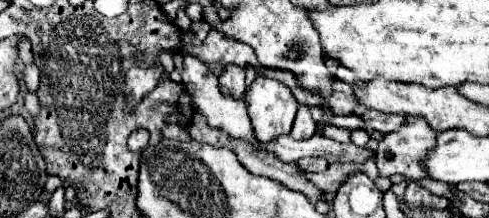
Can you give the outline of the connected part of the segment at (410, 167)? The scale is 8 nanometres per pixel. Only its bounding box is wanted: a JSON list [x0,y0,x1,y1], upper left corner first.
[377,119,437,179]

